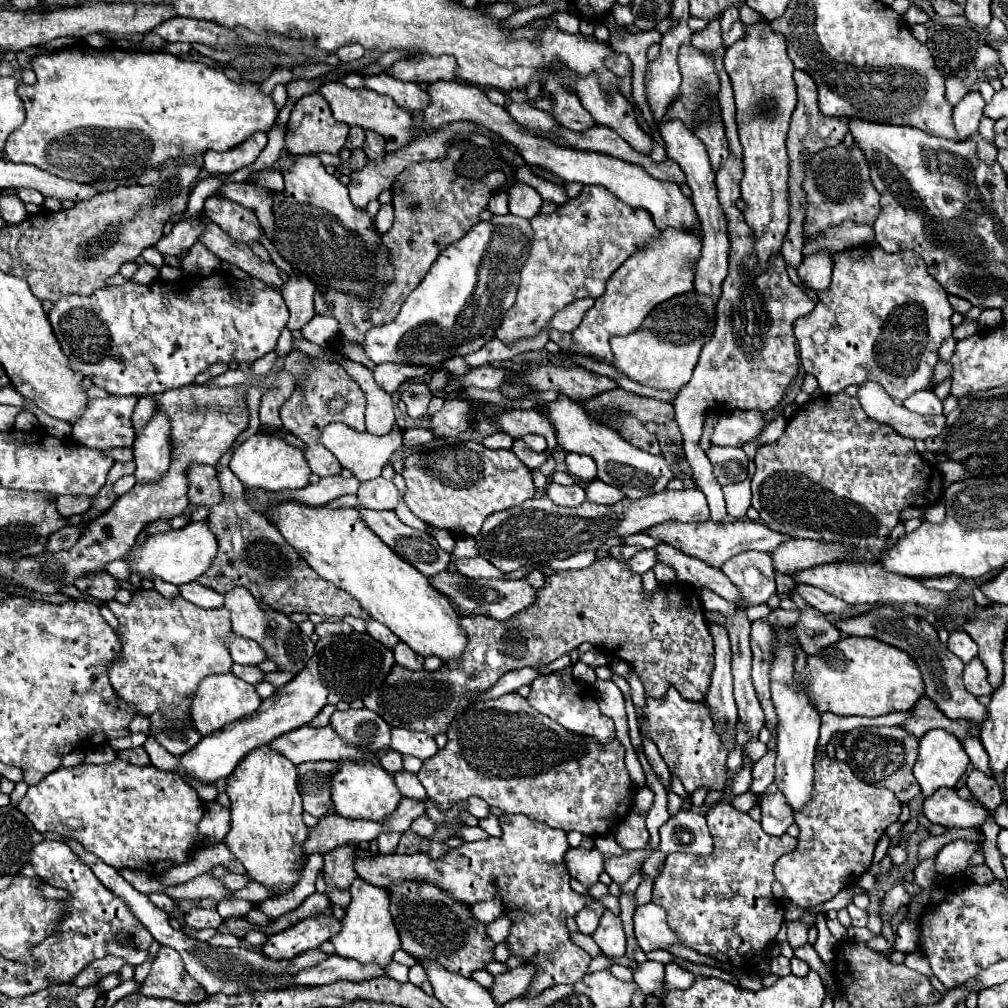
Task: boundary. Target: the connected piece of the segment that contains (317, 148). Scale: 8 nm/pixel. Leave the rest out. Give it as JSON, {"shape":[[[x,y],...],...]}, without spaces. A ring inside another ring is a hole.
{"shape":[[[315,91],[309,95],[303,95],[291,113],[291,119],[287,123],[287,135],[285,135],[285,149],[291,155],[311,155],[311,153],[339,153],[347,141],[349,127],[341,121],[335,121],[331,115],[331,109],[327,101]]]}

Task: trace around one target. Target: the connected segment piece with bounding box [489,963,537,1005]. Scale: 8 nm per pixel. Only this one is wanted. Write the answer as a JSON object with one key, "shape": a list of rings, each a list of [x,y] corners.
{"shape":[[[525,963],[517,969],[511,969],[503,975],[497,975],[495,977],[495,985],[489,989],[493,999],[503,1005],[515,997],[521,997],[529,991],[531,983],[533,983],[533,977],[537,975],[537,967],[531,965],[531,963]]]}

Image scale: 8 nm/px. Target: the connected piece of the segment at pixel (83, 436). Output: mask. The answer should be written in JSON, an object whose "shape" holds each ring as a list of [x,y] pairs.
{"shape":[[[105,397],[105,399],[89,399],[83,407],[81,415],[73,423],[73,439],[79,445],[95,447],[95,449],[115,449],[115,447],[131,447],[135,439],[135,429],[131,425],[131,413],[135,407],[135,397]]]}

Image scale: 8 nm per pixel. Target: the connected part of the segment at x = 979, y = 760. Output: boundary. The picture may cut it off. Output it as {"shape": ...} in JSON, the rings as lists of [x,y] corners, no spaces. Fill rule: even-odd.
{"shape":[[[967,735],[965,739],[961,739],[961,745],[963,745],[963,749],[967,751],[967,755],[969,755],[973,767],[979,769],[979,771],[983,771],[983,773],[989,773],[989,769],[987,769],[989,757],[987,757],[987,753],[985,753],[985,749],[983,749],[979,737]]]}

